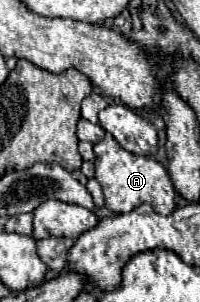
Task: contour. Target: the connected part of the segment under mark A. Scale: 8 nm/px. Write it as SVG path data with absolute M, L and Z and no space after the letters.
M107 134L101 142L95 144L95 178L103 188L105 206L113 214L125 214L133 208L149 202L155 212L169 216L175 210L175 188L167 170L153 158L135 156L119 146L119 142Z

